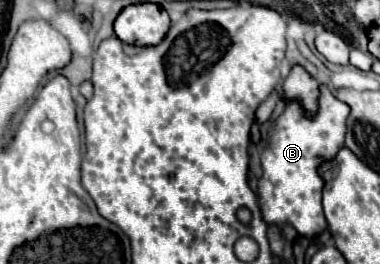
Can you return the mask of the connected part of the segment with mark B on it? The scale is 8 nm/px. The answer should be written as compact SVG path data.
M320 85L318 111L314 117L306 117L298 101L288 101L282 115L272 121L268 145L260 153L262 177L258 181L258 207L266 225L284 227L290 223L302 237L320 235L328 227L322 211L324 179L318 169L322 163L332 161L344 147L348 115L350 107L336 99L330 87Z

